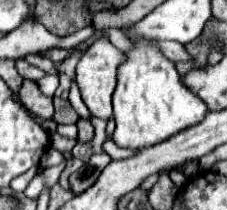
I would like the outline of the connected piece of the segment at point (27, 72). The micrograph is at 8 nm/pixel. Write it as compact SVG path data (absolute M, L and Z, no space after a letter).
M18 59L18 61L16 61L16 69L18 69L18 73L20 73L24 79L32 79L32 81L40 81L40 79L46 75L42 69L26 63L24 59Z

